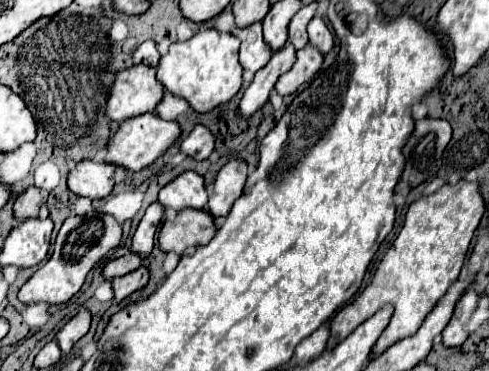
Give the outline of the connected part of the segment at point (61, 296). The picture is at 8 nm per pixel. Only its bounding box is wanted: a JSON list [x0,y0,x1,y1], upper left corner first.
[18,213,122,305]

